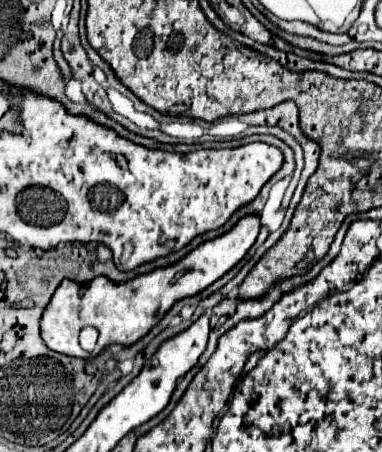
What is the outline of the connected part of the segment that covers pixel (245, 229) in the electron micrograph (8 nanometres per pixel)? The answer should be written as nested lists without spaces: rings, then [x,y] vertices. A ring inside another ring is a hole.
[[[252,213],[252,215],[244,215],[228,233],[200,243],[184,259],[168,267],[158,267],[150,273],[138,275],[126,283],[114,283],[108,281],[108,277],[96,277],[80,285],[76,281],[64,279],[56,289],[56,293],[52,295],[42,317],[44,343],[52,351],[72,357],[82,357],[82,359],[96,357],[110,343],[120,343],[120,345],[136,343],[164,317],[164,313],[172,307],[174,301],[200,293],[210,283],[220,279],[226,271],[230,271],[254,245],[258,231],[260,231],[260,215]],[[84,325],[92,325],[100,331],[96,349],[90,355],[78,343],[78,333]]]

